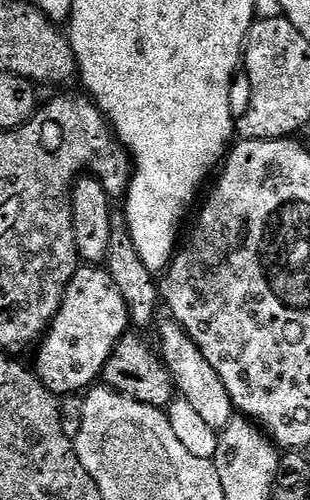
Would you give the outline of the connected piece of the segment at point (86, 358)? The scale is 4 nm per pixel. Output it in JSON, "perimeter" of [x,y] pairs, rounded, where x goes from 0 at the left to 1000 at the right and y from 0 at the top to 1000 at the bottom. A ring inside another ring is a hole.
{"perimeter":[[[258,532],[206,588],[206,604],[194,612],[181,636],[119,690],[123,714],[113,716],[110,728],[103,726],[106,742],[135,762],[139,772],[190,796],[274,786],[326,754],[374,684],[387,684],[387,676],[419,654],[413,612],[400,612],[400,594],[390,592],[374,564],[361,564],[342,536]]]}

